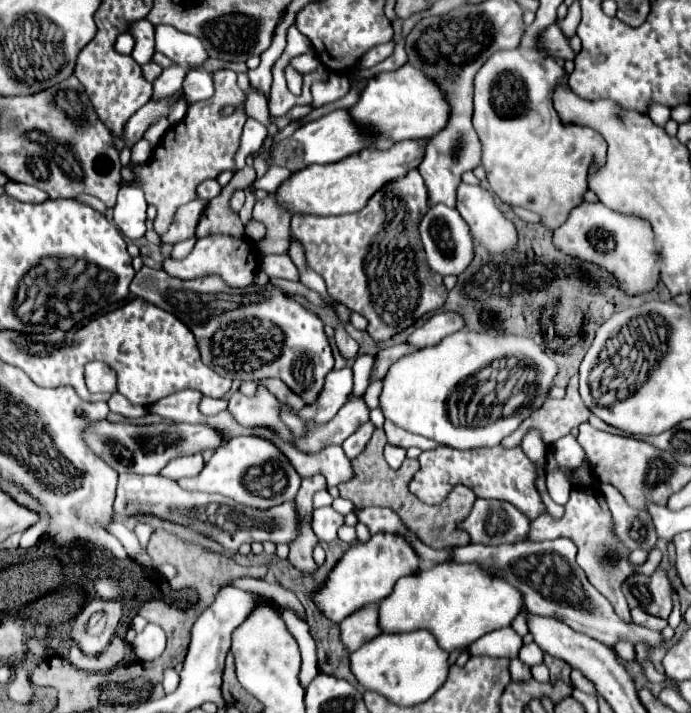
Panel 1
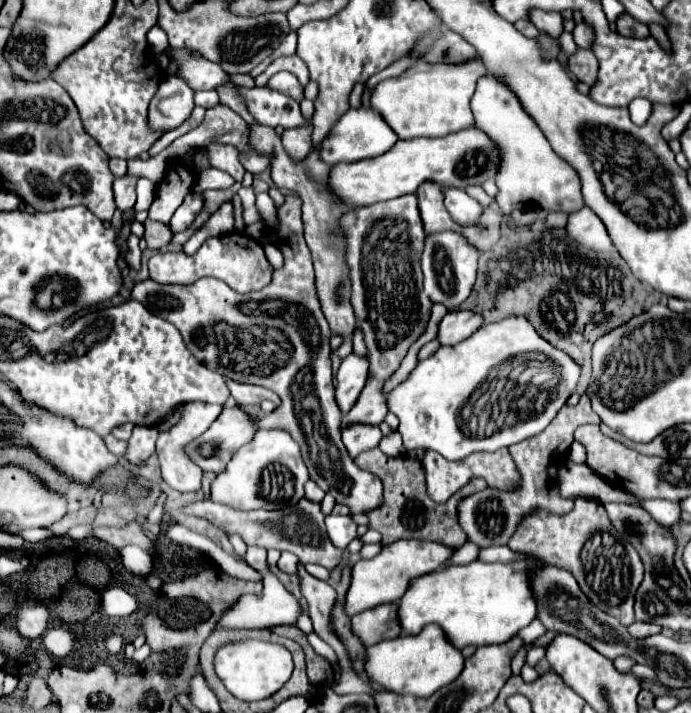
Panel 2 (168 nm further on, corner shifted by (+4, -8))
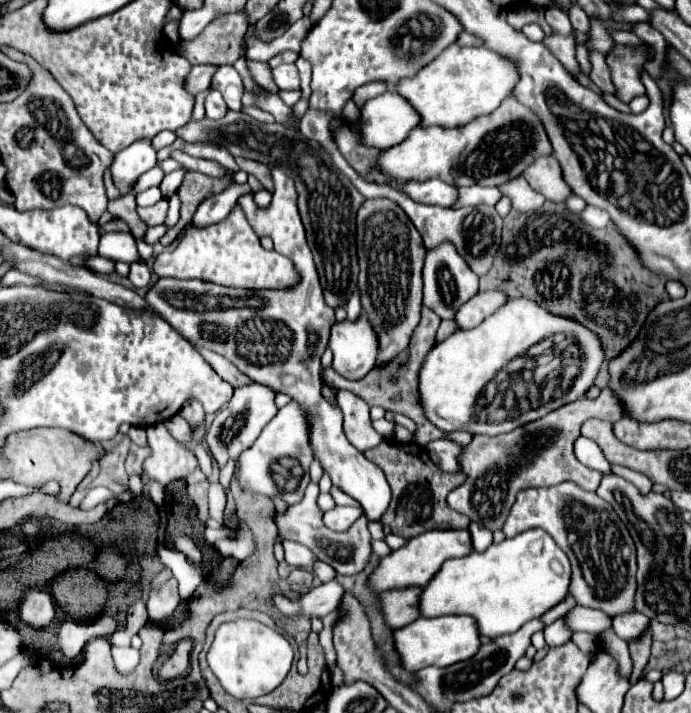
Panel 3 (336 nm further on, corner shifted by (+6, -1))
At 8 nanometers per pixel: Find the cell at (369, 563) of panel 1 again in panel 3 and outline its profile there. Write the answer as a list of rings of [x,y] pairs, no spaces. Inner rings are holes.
[[[445,529],[445,531],[427,531],[423,535],[417,535],[413,539],[409,539],[409,543],[397,551],[393,551],[391,555],[381,559],[381,565],[375,569],[369,587],[375,591],[389,591],[389,589],[399,589],[399,587],[409,587],[409,585],[417,585],[417,587],[425,587],[431,579],[433,573],[437,573],[437,569],[441,569],[441,565],[447,559],[453,557],[465,557],[473,551],[473,543],[471,543],[471,533],[469,529]]]

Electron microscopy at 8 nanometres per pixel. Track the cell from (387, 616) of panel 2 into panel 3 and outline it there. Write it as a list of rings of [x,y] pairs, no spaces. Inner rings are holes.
[[[403,587],[403,589],[385,591],[381,595],[383,613],[391,629],[401,629],[421,617],[419,613],[421,591],[423,589],[419,587]]]

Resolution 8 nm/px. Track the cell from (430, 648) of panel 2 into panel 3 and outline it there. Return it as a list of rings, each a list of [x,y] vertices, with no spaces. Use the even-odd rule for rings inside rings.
[[[445,615],[445,617],[435,617],[435,619],[419,617],[417,621],[409,623],[407,627],[397,629],[393,633],[393,637],[395,637],[397,651],[403,659],[403,665],[409,671],[419,671],[429,665],[449,667],[457,661],[471,659],[481,647],[477,621],[469,615]]]

